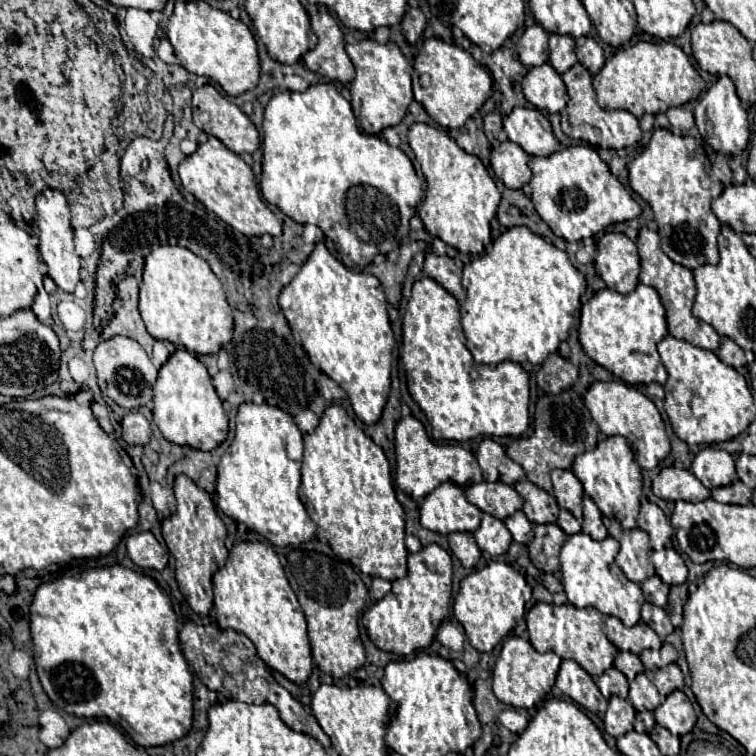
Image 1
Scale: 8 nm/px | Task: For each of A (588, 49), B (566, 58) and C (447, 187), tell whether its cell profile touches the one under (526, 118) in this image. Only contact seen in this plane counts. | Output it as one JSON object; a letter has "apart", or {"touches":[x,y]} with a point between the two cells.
{"A":"apart","B":"apart","C":"apart"}

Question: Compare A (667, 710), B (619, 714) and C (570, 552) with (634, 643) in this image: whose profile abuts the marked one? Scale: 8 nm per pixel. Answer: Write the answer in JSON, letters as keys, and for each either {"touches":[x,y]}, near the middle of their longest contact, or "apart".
{"A":"apart","B":"apart","C":{"touches":[622,622]}}

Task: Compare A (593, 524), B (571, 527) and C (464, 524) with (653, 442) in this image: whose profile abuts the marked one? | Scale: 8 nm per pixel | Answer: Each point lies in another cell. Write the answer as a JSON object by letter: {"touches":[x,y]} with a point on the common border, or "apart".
{"A":"apart","B":"apart","C":"apart"}

